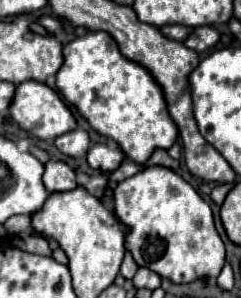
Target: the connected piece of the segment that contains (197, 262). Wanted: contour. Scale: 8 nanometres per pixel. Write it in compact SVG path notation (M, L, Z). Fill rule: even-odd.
M151 166L123 180L115 188L115 214L131 228L127 250L139 266L147 266L171 282L217 278L225 264L225 244L215 230L209 204L179 174L165 166Z

